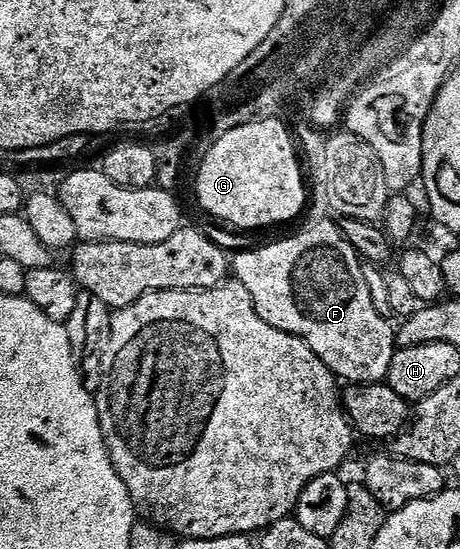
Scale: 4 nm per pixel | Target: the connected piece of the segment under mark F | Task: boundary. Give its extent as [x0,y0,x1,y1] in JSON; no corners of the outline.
[232,218,396,385]

